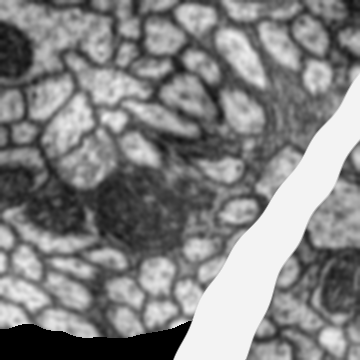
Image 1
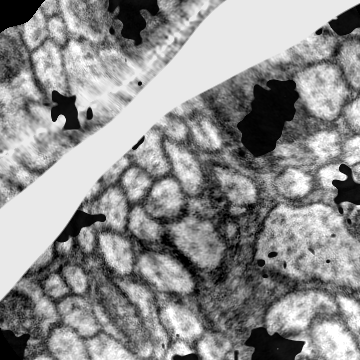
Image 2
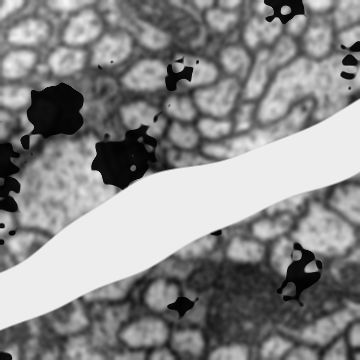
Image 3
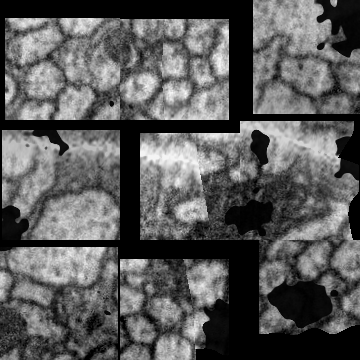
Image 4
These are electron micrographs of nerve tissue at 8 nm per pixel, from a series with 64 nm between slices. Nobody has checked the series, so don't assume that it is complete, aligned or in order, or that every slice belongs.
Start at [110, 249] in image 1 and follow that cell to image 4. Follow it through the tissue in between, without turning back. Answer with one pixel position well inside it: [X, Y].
[282, 247]

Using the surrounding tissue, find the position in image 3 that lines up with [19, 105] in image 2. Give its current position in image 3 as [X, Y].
[311, 95]

